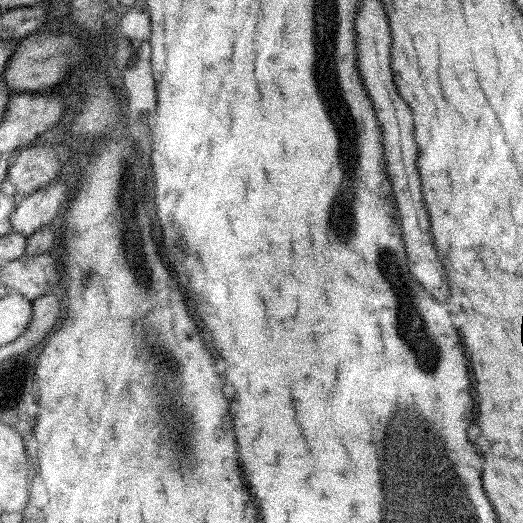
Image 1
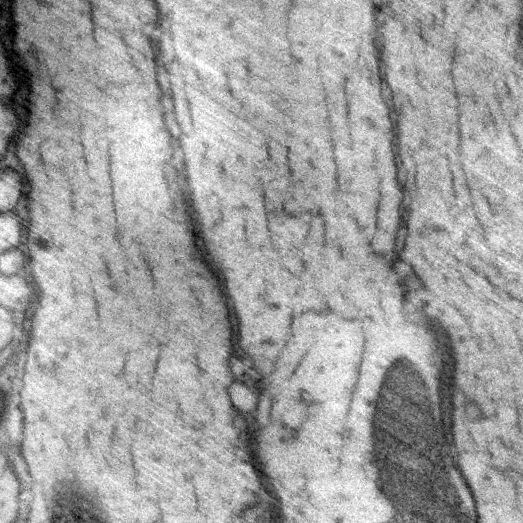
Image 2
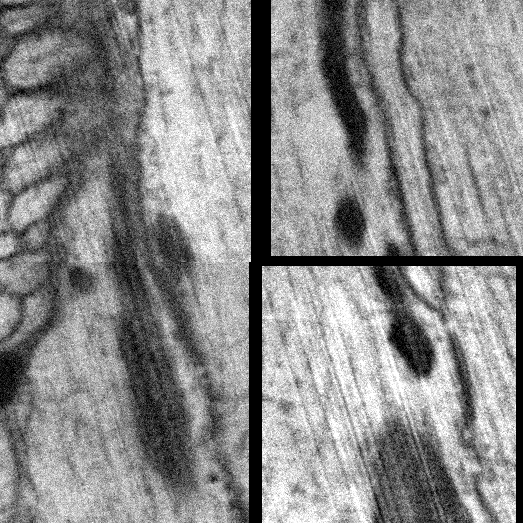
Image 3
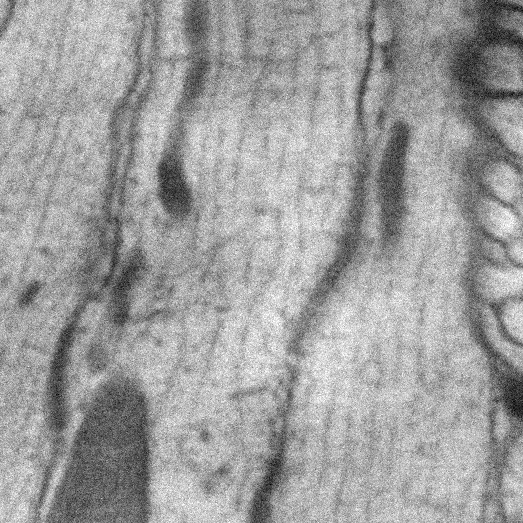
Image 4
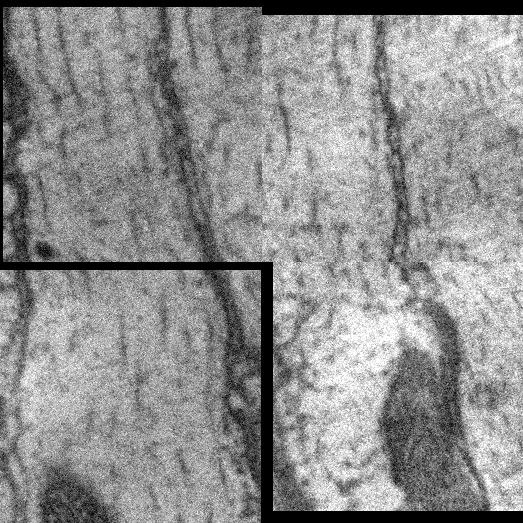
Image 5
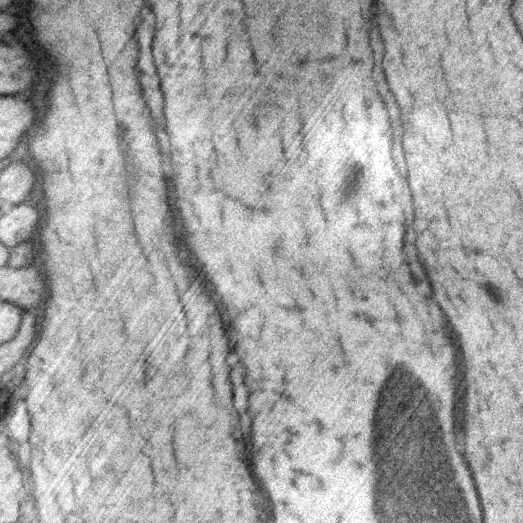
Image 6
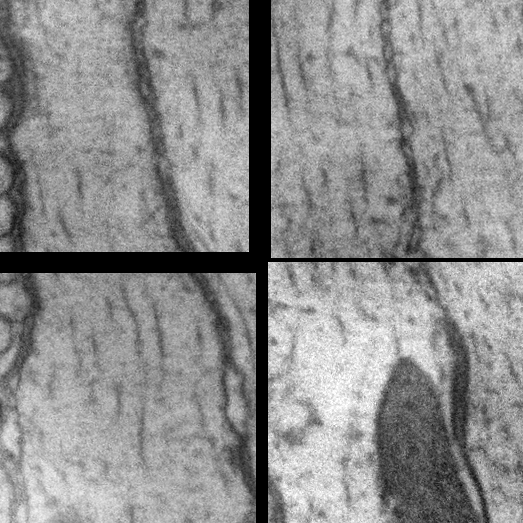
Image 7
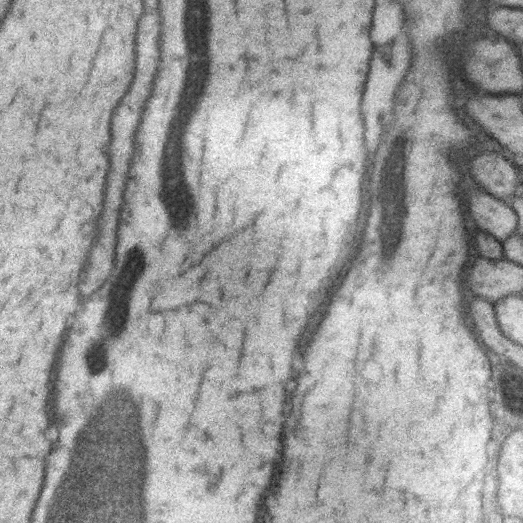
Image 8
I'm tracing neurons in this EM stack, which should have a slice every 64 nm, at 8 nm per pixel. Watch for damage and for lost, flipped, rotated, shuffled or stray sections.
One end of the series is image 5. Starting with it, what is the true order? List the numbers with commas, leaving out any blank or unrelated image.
5, 2, 7, 6, 4, 8, 1, 3

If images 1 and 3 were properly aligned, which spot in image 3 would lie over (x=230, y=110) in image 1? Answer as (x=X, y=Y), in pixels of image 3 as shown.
(x=219, y=110)

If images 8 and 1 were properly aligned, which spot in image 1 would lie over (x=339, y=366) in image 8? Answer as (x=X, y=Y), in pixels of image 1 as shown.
(x=183, y=366)

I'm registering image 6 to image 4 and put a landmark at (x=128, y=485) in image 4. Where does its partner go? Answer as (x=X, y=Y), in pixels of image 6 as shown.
(x=394, y=485)

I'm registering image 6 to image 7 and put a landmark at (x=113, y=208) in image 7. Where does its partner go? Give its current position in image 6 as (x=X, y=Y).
(x=126, y=218)

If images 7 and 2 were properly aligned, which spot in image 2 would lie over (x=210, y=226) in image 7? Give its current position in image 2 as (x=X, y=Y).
(x=223, y=236)

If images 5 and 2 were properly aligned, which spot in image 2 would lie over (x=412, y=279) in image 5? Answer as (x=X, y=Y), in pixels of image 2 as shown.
(x=401, y=292)

